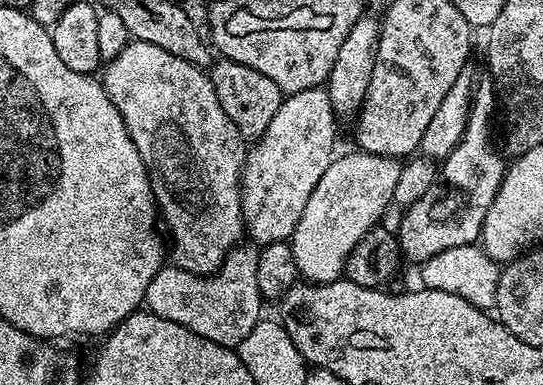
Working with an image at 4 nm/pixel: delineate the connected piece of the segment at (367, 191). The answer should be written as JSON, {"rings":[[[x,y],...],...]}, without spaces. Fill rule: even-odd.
{"rings":[[[365,150],[333,157],[330,168],[322,172],[318,188],[310,192],[302,220],[290,236],[296,273],[312,284],[332,284],[344,273],[350,252],[381,221],[393,205],[394,187],[398,184],[401,159],[378,156]]]}

